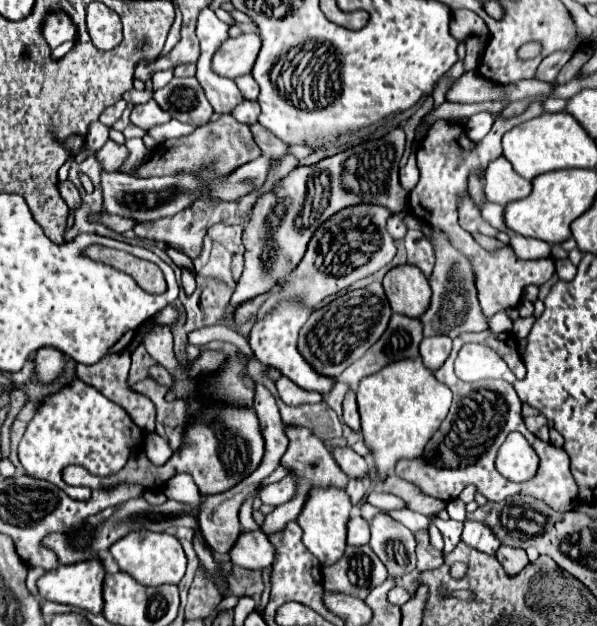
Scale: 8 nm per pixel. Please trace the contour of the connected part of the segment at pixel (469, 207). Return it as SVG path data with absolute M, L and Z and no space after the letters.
M466 196L460 204L460 226L468 232L480 232L480 234L486 234L486 236L496 236L498 230L494 226L490 226L482 216L480 216L480 210L474 206L472 198Z

